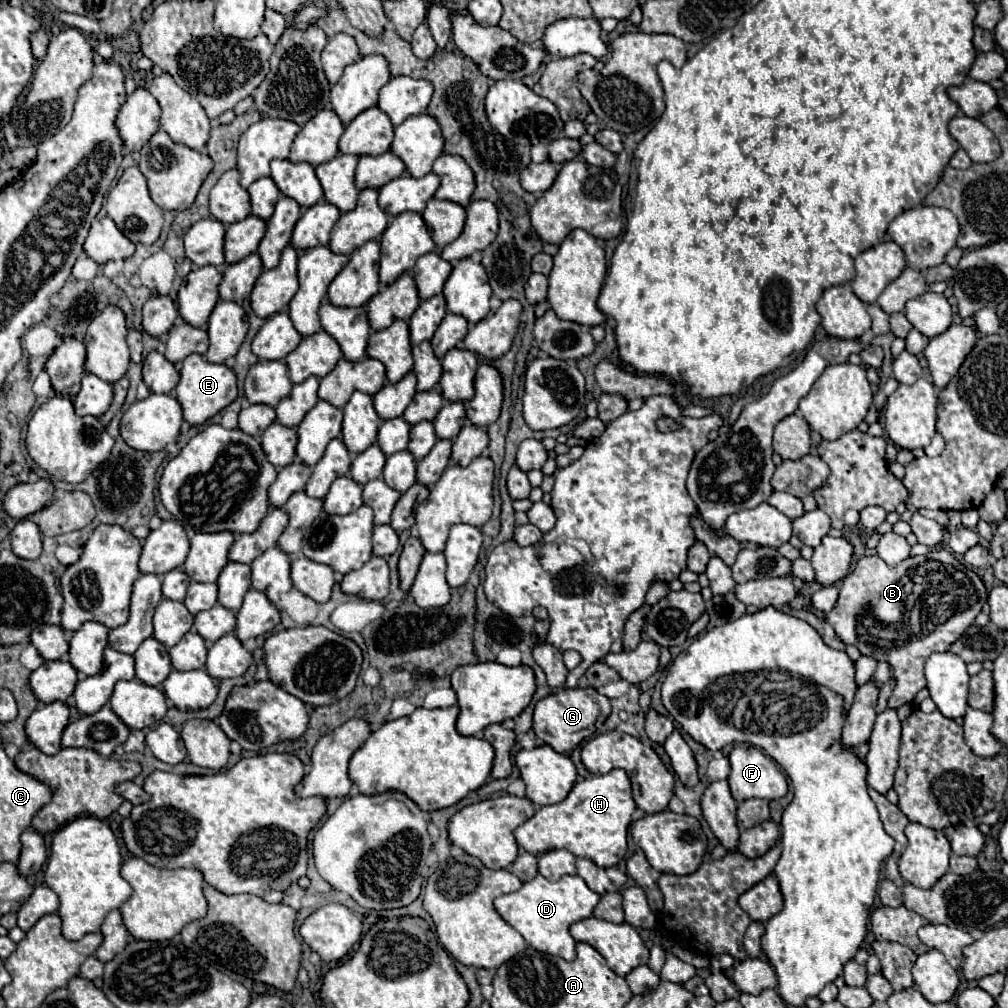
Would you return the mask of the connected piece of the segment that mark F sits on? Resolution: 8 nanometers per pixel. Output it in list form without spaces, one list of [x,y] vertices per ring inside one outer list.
[[[735,746],[729,754],[729,786],[737,802],[749,798],[777,800],[787,794],[787,778],[775,760],[755,746]]]

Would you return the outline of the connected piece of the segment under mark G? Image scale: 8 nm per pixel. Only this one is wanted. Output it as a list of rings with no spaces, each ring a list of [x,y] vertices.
[[[561,688],[535,704],[533,730],[535,734],[561,754],[569,754],[585,738],[595,734],[595,728],[603,724],[611,714],[611,700],[599,694],[595,688]]]

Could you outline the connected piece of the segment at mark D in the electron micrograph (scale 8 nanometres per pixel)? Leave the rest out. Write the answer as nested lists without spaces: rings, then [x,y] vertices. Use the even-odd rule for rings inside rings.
[[[537,874],[531,882],[523,884],[521,890],[499,896],[495,900],[497,912],[503,916],[505,922],[509,922],[529,946],[533,946],[539,952],[551,954],[551,956],[561,956],[565,960],[573,960],[575,954],[575,940],[569,934],[569,926],[585,920],[593,914],[595,906],[599,904],[601,894],[593,892],[585,880],[577,874],[567,874],[559,882],[551,882]]]

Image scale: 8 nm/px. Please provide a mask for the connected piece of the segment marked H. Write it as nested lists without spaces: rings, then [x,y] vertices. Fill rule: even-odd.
[[[613,770],[603,776],[589,776],[577,782],[569,796],[551,806],[543,806],[515,830],[519,848],[541,856],[543,852],[565,848],[581,858],[591,858],[599,868],[615,866],[627,852],[627,828],[631,814],[635,812],[635,800],[631,794],[631,778],[625,770]]]

